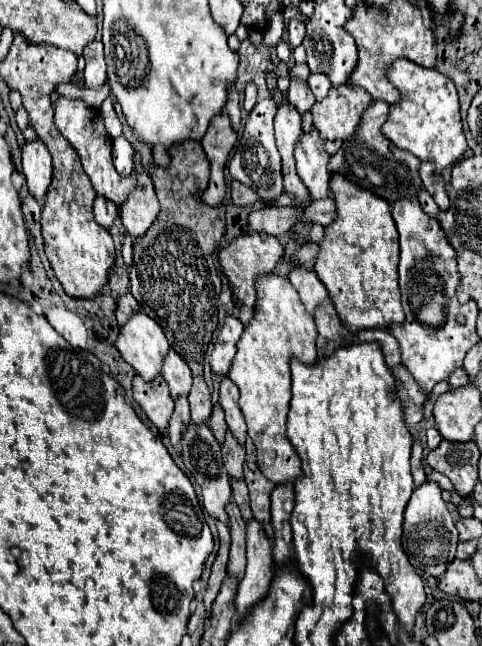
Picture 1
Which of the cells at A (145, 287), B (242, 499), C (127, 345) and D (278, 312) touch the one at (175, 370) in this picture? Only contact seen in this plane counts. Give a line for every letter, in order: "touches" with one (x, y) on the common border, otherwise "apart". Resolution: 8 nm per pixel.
A: touches (187, 364)
B: apart
C: touches (162, 360)
D: apart

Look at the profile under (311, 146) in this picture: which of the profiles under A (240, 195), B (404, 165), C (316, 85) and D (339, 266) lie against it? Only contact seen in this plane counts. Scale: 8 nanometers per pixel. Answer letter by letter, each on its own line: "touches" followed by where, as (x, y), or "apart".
A: apart
B: touches (327, 165)
C: apart
D: touches (329, 184)

